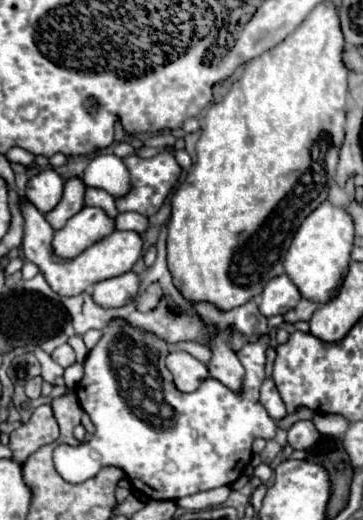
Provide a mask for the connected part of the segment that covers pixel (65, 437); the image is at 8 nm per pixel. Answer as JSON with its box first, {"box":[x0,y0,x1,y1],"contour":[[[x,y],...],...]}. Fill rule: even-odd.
{"box":[51,394,83,446],"contour":[[[63,394],[59,398],[53,398],[51,408],[53,408],[53,414],[55,414],[59,430],[61,430],[61,436],[55,444],[65,442],[65,444],[77,446],[79,440],[73,436],[73,428],[81,422],[81,416],[83,416],[83,410],[81,410],[77,396],[75,394]]]}

